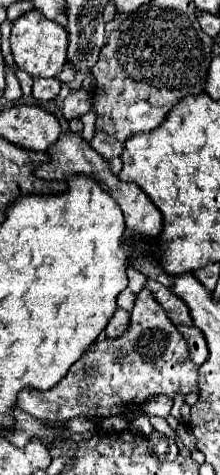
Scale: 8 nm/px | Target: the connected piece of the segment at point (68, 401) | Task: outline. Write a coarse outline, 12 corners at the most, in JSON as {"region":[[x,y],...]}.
{"region":[[146,289],[94,343],[18,409],[64,425],[198,391],[188,345]]}

